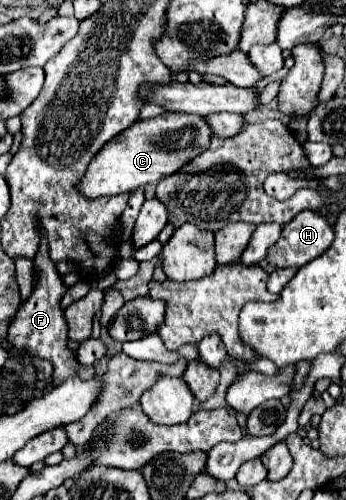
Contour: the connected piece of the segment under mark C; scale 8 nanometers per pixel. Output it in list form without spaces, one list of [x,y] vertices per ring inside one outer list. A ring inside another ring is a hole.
[[[164,112],[150,120],[138,120],[130,128],[122,130],[118,138],[106,142],[106,146],[86,168],[82,182],[78,182],[78,192],[86,198],[100,198],[132,192],[144,184],[158,182],[202,154],[202,150],[206,150],[210,144],[210,136],[212,132],[204,118],[194,114]]]

